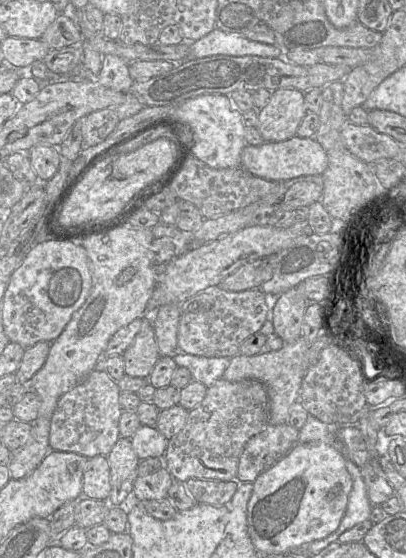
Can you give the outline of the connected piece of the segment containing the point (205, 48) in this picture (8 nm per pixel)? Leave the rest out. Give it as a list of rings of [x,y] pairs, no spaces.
[[[215,28],[200,40],[190,43],[189,57],[187,59],[198,59],[216,55],[233,57],[251,55],[263,58],[279,58],[283,56],[283,52],[275,45],[251,41],[243,34],[226,33]]]

